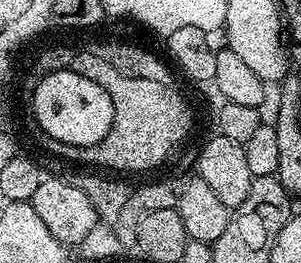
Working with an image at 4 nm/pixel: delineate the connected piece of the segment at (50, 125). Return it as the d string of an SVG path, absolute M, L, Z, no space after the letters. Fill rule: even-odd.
M71 71L50 72L35 81L31 112L38 126L51 138L76 147L90 147L98 143L110 130L114 106L110 95L97 83Z

